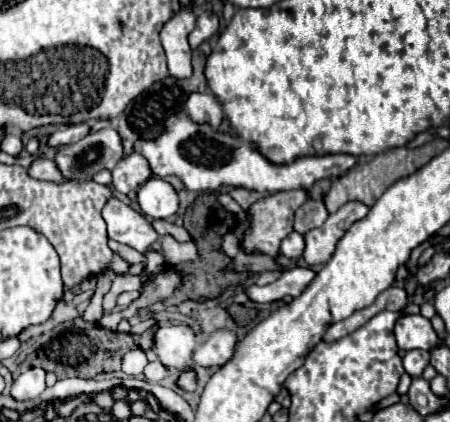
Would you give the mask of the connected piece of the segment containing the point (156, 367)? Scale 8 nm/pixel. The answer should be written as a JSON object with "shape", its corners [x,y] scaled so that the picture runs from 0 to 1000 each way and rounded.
{"shape":[[[340,855],[340,860],[331,860],[327,870],[322,870],[322,893],[327,893],[327,903],[336,903],[336,908],[353,908],[362,893],[371,893],[380,879],[358,860],[358,855]]]}

